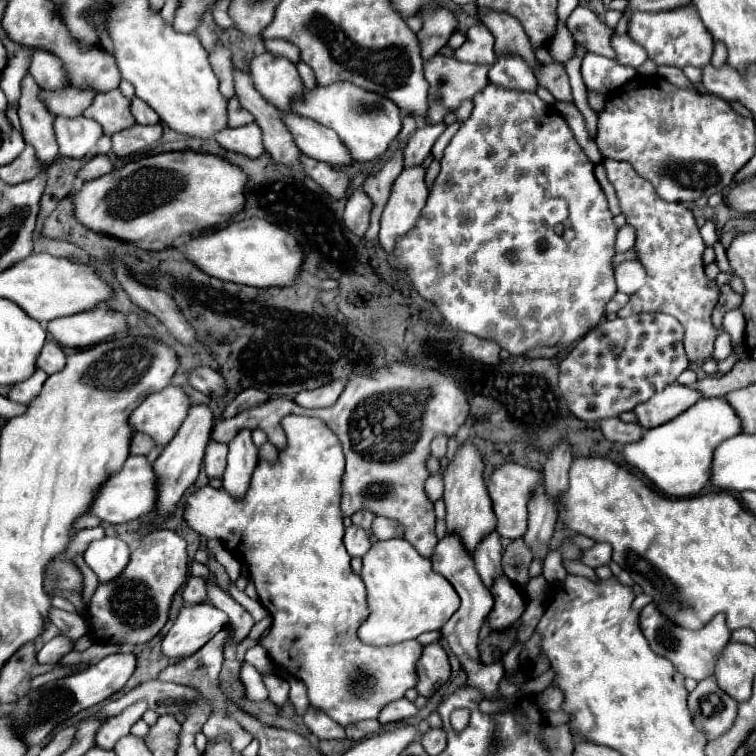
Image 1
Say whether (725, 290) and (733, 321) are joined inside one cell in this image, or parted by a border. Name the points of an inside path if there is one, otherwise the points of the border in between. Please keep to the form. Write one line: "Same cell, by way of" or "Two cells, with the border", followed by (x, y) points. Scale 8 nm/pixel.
Two cells, with the border (722, 326), (724, 315), (728, 311), (734, 310), (735, 308), (739, 308)

